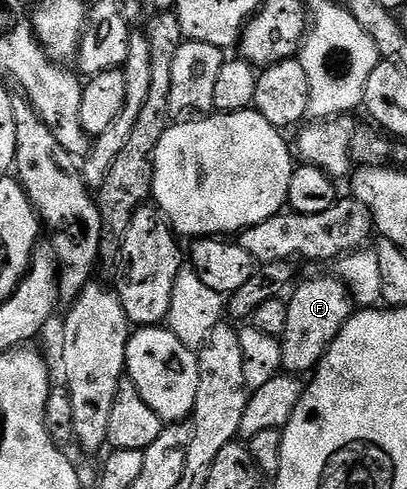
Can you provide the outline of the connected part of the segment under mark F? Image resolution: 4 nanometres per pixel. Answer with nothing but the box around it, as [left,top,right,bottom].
[280,276,356,376]

